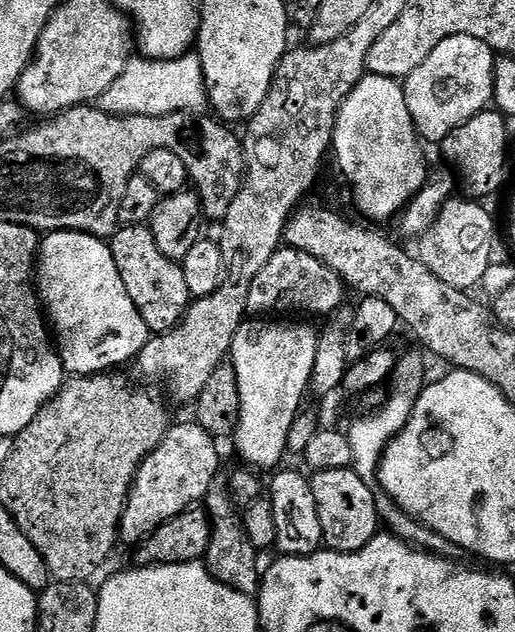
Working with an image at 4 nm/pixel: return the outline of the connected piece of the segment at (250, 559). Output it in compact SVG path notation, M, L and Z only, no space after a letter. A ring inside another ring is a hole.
M220 474L215 477L210 490L205 497L205 515L209 521L207 533L207 555L205 567L211 573L217 583L231 588L249 597L254 597L259 590L261 579L261 568L255 565L256 553L250 544L247 543L247 535L243 532L242 519L237 515L236 505L229 495L228 477ZM255 555L255 556L254 556Z

